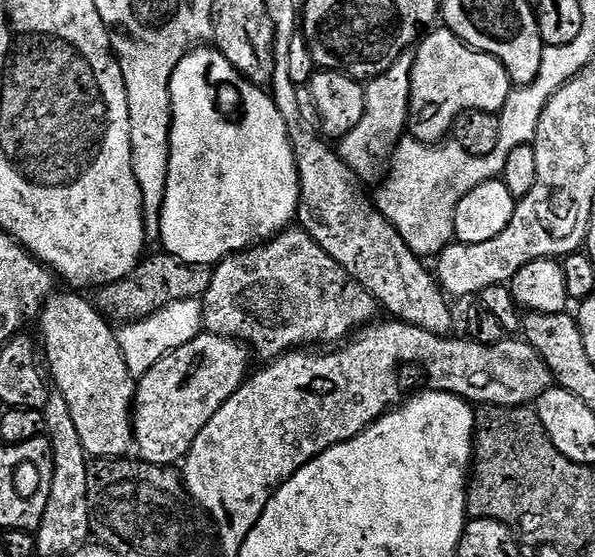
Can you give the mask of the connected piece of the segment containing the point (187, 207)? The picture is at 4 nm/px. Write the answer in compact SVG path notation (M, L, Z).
M195 47L184 55L184 59L180 59L172 75L170 106L172 117L170 118L168 183L164 191L162 213L158 216L157 231L157 236L162 237L161 248L189 265L213 267L225 257L231 257L234 253L243 253L248 248L277 237L282 230L291 228L292 222L298 215L302 192L298 182L298 164L294 158L294 145L290 142L290 132L284 123L284 115L280 115L273 96L263 86L253 85L248 78L242 77L240 71L236 71L236 67L232 67L232 63L228 63L228 59L224 59L224 55L219 53L217 48Z

